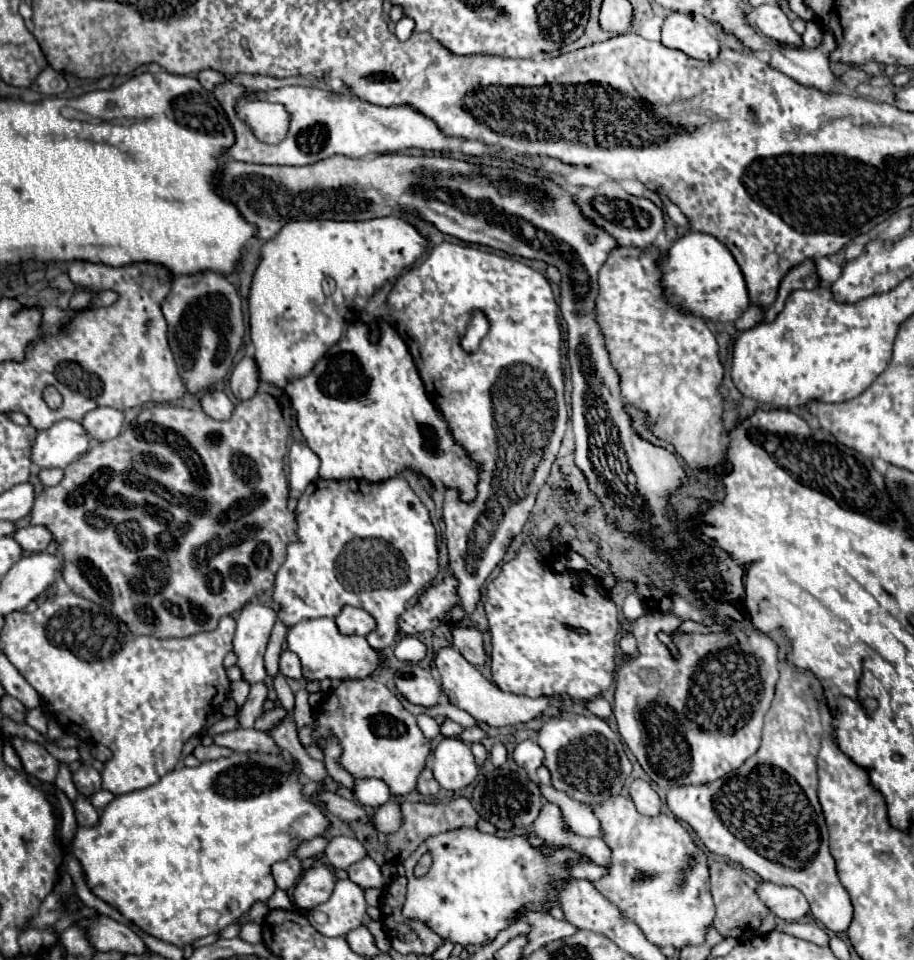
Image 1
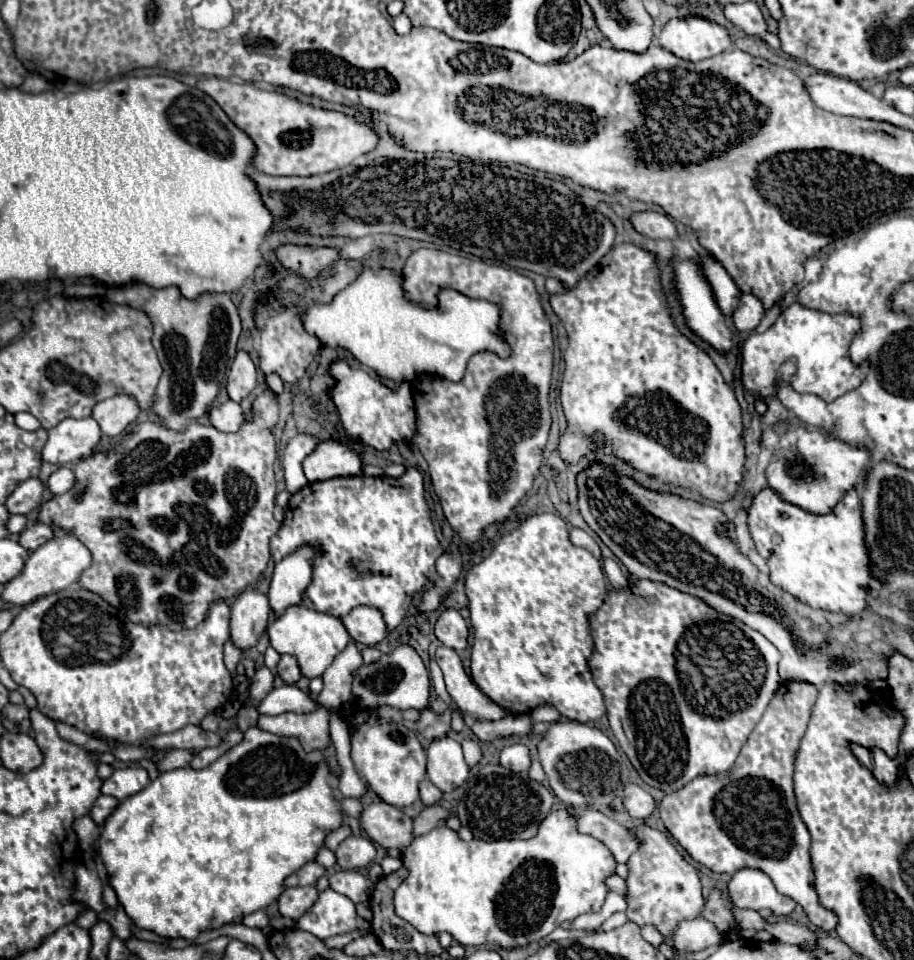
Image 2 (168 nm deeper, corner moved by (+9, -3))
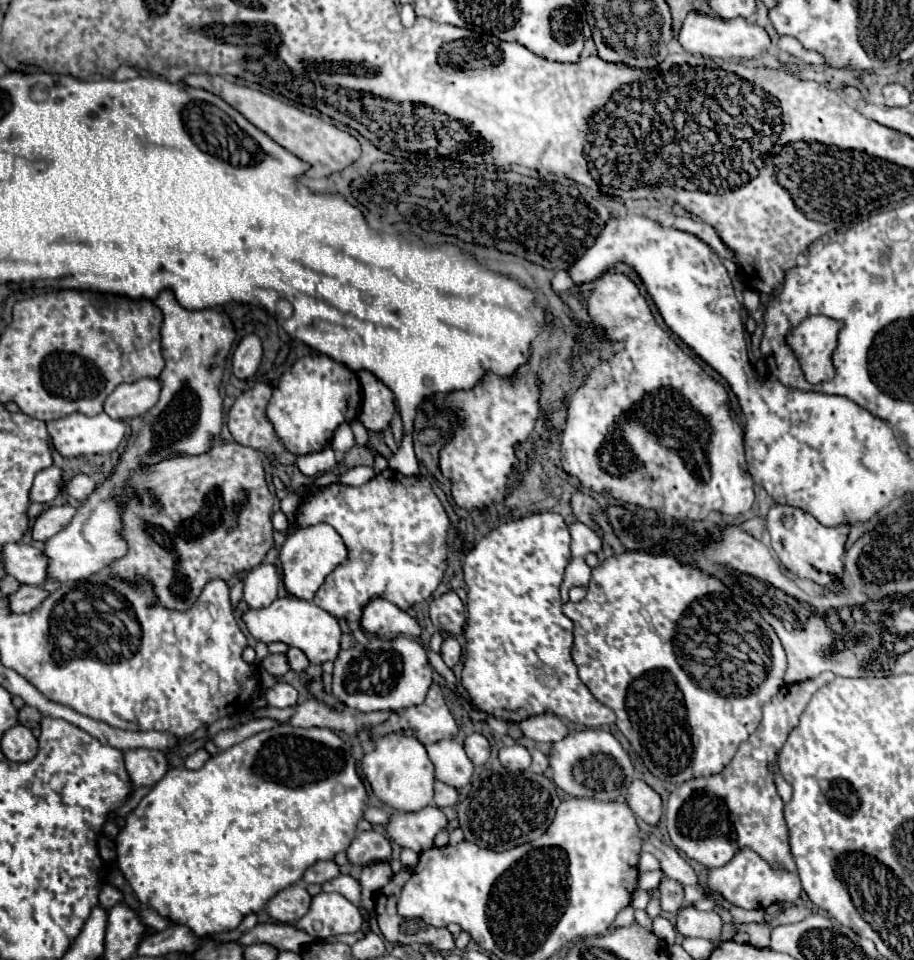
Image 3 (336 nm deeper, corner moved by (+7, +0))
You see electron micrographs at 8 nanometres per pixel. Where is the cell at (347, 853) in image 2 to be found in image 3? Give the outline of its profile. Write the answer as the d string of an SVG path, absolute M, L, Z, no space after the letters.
M364 831L352 841L346 853L352 865L364 867L376 861L390 861L392 847L390 847L390 839L380 831Z

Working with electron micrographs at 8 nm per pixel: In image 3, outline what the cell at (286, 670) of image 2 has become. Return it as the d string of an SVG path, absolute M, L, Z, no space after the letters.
M290 647L286 657L288 657L288 663L290 663L290 669L294 669L296 673L302 673L310 665L308 657L300 649L296 649L296 647Z

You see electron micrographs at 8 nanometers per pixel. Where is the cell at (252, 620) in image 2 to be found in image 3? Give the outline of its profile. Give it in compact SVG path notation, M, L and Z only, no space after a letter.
M260 563L256 569L250 569L244 577L244 601L252 609L262 609L278 597L280 575L276 565Z

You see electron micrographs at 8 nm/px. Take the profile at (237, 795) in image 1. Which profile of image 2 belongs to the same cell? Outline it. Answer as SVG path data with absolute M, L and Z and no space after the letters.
M260 728L246 730L244 740L240 744L226 750L216 762L212 762L210 766L206 766L202 770L178 768L178 770L162 772L144 790L122 800L112 810L112 814L106 818L102 832L98 836L98 854L106 866L108 884L114 888L120 906L124 908L128 918L138 928L152 930L164 938L184 938L184 940L196 940L202 932L206 932L210 928L220 928L228 922L242 922L242 918L246 914L264 910L268 904L272 904L282 894L284 878L288 874L296 872L302 864L314 860L324 838L332 830L340 828L340 824L342 824L342 812L338 810L338 802L332 794L332 788L328 786L328 776L330 776L330 768L328 768L326 756L322 752L304 752L304 748L300 746L300 742L296 738L282 738L282 736L264 732Z

